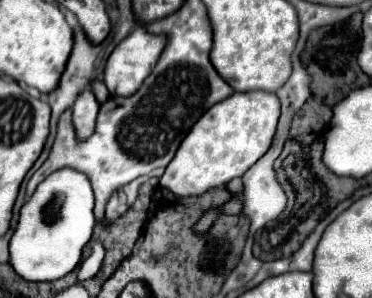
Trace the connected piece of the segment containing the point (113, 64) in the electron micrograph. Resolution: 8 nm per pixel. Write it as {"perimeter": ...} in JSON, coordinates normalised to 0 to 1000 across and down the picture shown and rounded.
{"perimeter":[[[387,87],[355,101],[296,181],[285,235],[280,235],[280,275],[290,289],[296,322],[349,322],[360,315],[392,255],[414,235],[414,215],[425,215],[425,188],[435,188],[435,161],[446,161],[446,128],[430,114],[403,114],[392,107]]]}

